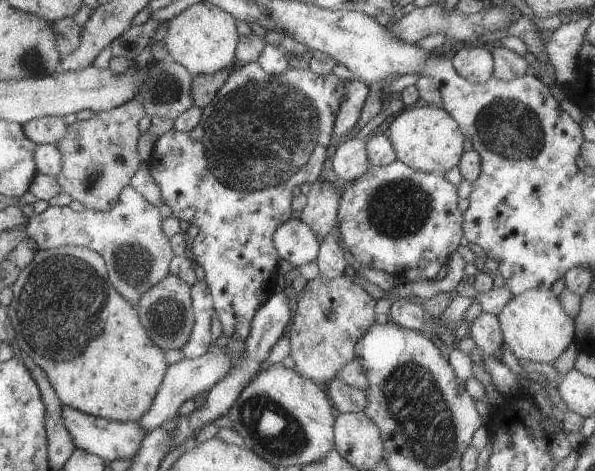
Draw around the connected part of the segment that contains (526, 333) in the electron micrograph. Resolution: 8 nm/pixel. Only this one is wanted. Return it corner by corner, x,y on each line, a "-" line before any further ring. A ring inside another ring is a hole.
552,288
528,289
511,297
498,318
503,345
506,345
518,360
525,359
553,365
569,345
576,341
575,321
573,317
569,317
569,313
565,313
559,297
553,293

